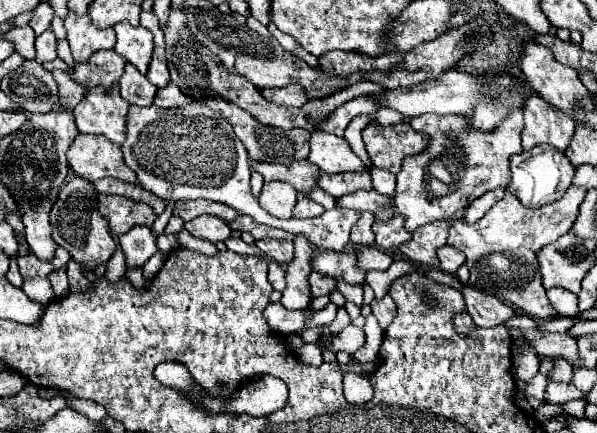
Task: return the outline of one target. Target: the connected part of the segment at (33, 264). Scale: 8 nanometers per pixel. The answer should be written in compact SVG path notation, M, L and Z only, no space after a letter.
M28 254L28 256L18 256L16 258L16 264L20 268L20 274L22 276L42 276L46 278L50 272L52 272L52 264L50 262L44 262L44 260L38 260L34 254Z

